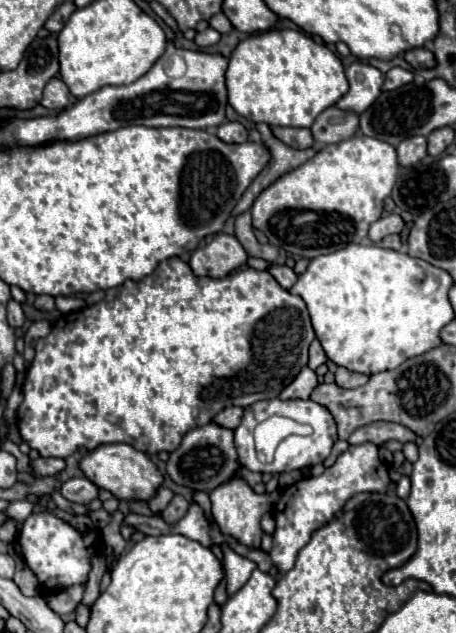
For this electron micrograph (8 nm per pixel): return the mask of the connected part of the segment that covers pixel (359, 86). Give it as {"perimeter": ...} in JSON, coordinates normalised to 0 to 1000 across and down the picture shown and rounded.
{"perimeter":[[[774,98],[761,107],[761,126],[765,126],[765,145],[739,161],[739,171],[796,180],[836,148],[840,117],[809,101]]]}

